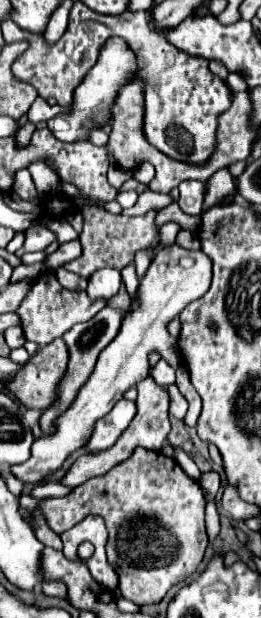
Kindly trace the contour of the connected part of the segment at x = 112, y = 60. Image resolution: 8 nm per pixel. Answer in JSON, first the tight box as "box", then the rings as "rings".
{"box":[47,38,135,142],"rings":[[[111,38],[99,54],[97,64],[91,68],[91,72],[85,76],[85,80],[79,84],[75,92],[75,102],[73,102],[73,112],[71,114],[61,114],[51,120],[47,120],[47,128],[65,142],[75,142],[75,140],[85,140],[87,132],[91,128],[97,128],[99,124],[109,124],[109,110],[113,106],[113,100],[119,92],[119,88],[125,84],[125,80],[131,76],[135,70],[135,54],[127,48],[125,40],[121,38]]]}

